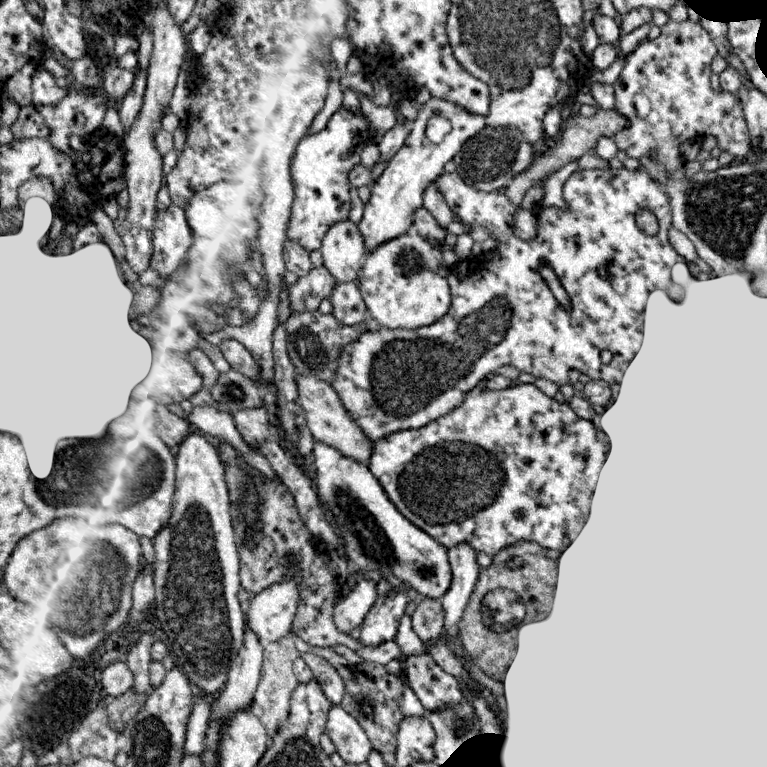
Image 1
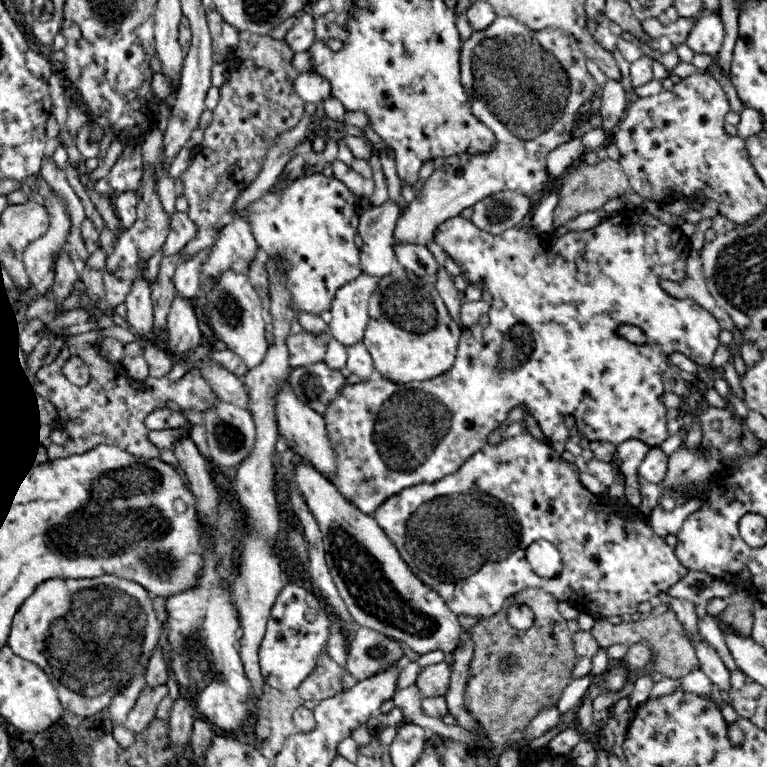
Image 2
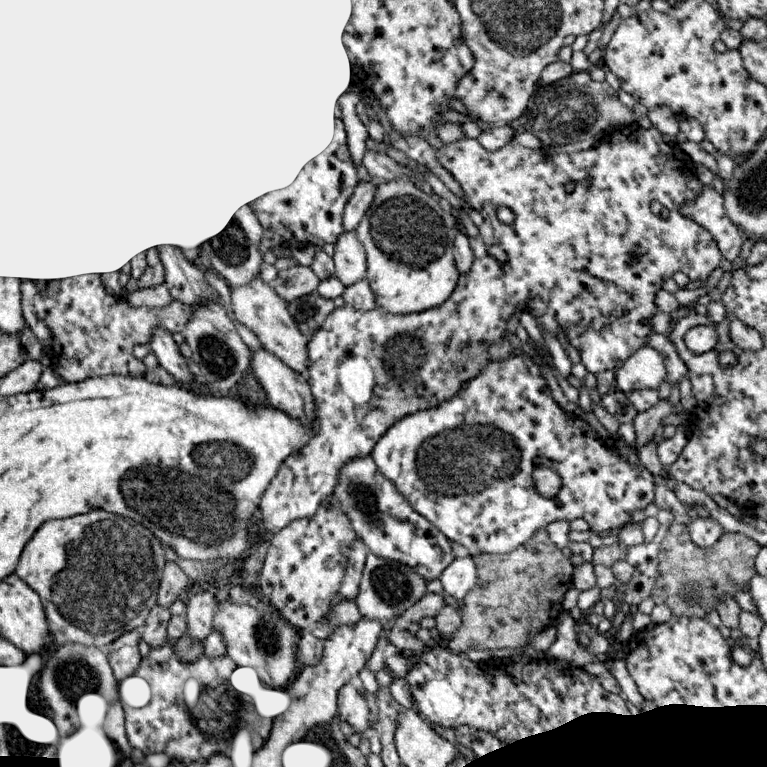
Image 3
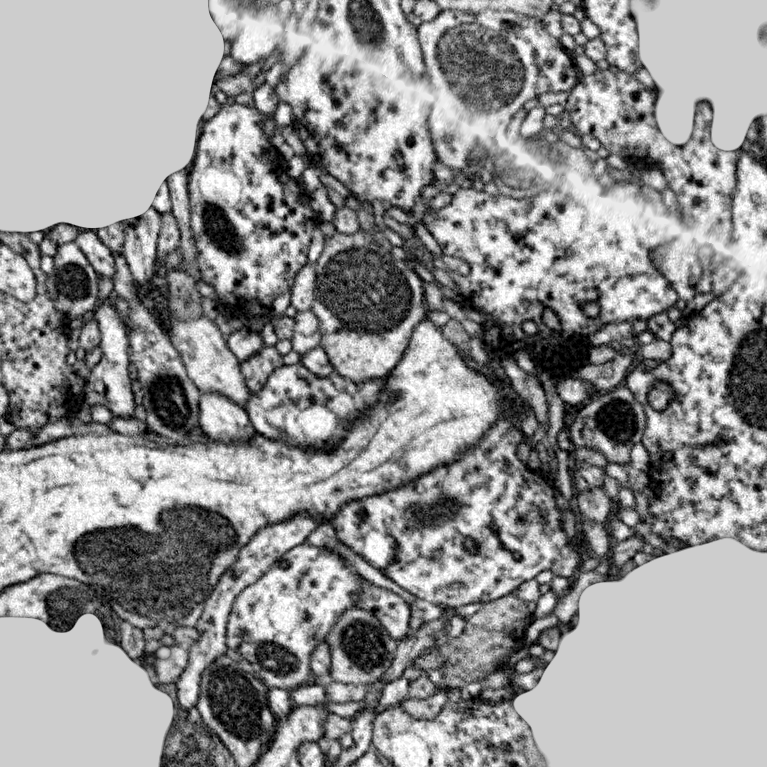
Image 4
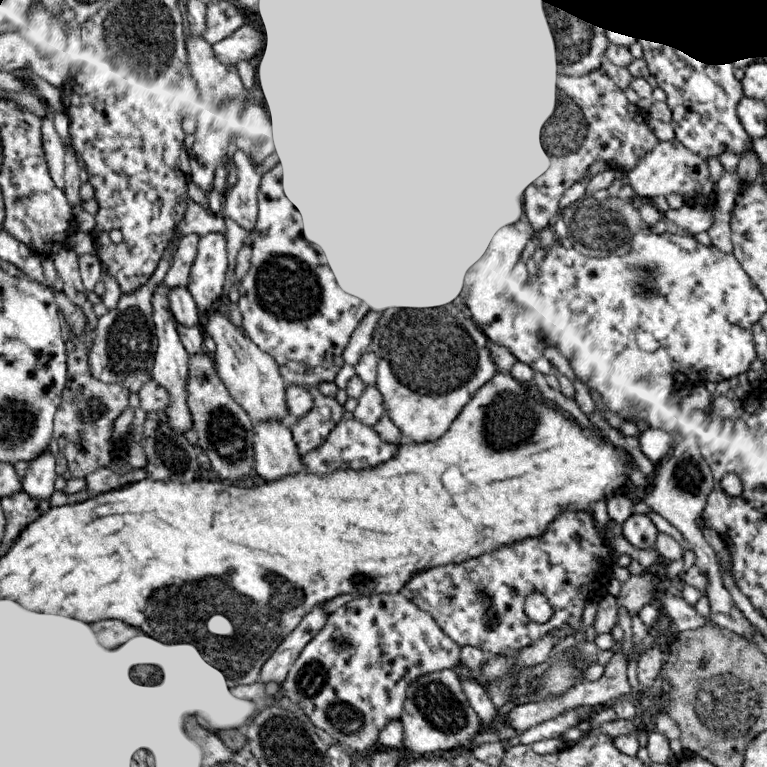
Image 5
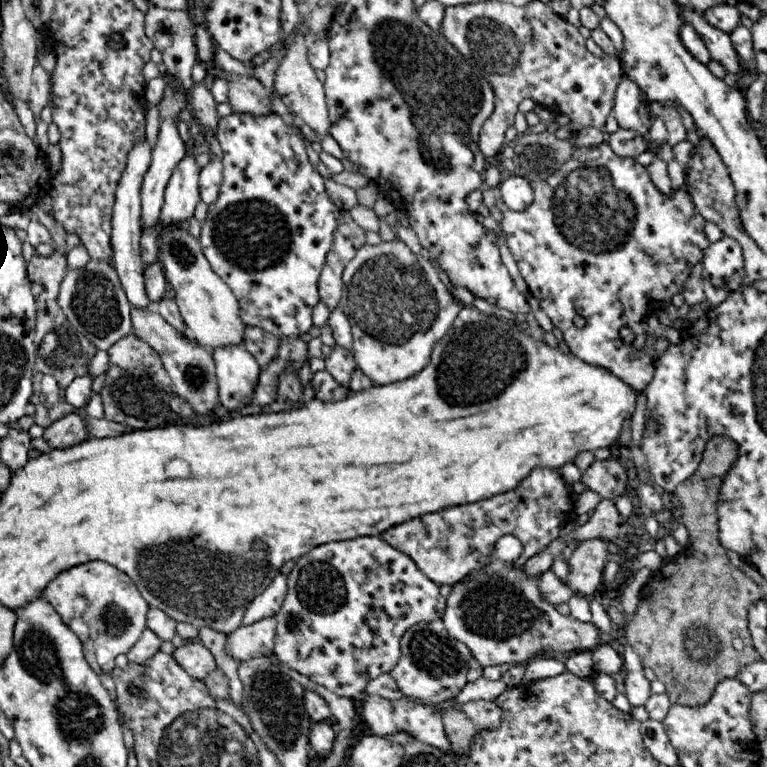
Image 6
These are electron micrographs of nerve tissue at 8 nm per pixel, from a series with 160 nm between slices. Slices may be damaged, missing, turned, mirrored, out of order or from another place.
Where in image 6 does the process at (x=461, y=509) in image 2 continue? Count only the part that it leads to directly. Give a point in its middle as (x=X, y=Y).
(x=449, y=546)

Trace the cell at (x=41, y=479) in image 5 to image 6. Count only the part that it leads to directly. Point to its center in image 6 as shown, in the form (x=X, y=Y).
(x=14, y=447)

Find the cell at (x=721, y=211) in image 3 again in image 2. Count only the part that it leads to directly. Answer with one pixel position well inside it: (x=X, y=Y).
(x=694, y=285)

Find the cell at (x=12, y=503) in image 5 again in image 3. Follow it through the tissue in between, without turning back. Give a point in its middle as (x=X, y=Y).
(x=0, y=352)

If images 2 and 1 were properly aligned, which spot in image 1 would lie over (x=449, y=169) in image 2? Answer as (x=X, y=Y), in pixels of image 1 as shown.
(x=439, y=117)

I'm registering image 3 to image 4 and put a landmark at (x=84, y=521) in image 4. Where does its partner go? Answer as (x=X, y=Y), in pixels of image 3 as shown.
(x=123, y=457)

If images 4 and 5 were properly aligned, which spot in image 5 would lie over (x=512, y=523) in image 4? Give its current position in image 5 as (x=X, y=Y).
(x=572, y=581)

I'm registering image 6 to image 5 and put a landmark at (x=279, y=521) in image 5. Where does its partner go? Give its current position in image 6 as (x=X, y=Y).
(x=249, y=467)

